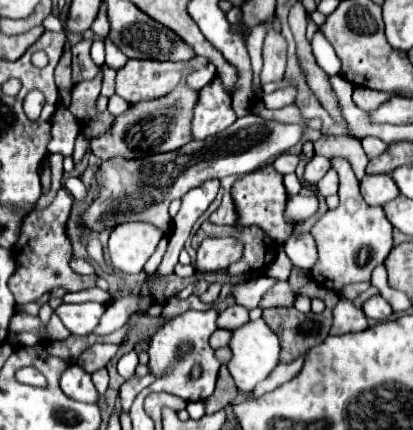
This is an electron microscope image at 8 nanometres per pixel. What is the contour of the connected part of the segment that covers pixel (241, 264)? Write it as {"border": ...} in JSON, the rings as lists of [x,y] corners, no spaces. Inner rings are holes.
{"border":[[[204,221],[202,227],[198,229],[198,233],[192,237],[192,245],[198,245],[198,241],[204,241],[208,237],[234,237],[234,239],[242,241],[242,245],[244,245],[242,259],[228,267],[228,273],[232,273],[232,275],[238,275],[244,271],[260,270],[270,265],[275,259],[276,247],[266,237],[264,229],[258,229],[258,225],[220,227],[210,221]]]}

